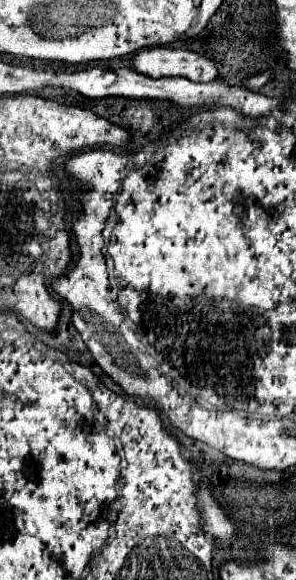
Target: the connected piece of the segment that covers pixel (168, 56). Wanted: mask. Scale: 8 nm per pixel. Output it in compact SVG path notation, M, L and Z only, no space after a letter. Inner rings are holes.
M171 47L143 49L133 55L131 67L135 73L151 79L185 77L197 83L207 83L217 77L217 69L213 61L209 61L207 57L193 51Z

